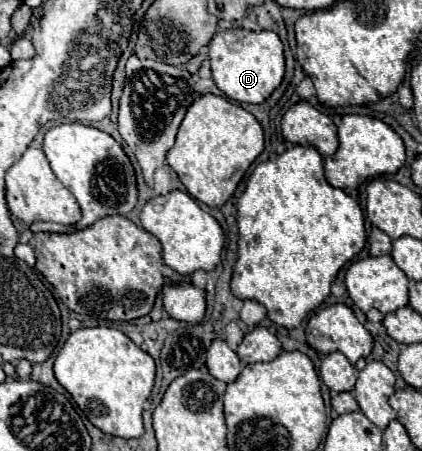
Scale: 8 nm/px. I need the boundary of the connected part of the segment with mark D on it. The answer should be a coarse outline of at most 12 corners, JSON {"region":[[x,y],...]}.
{"region":[[217,32],[209,42],[217,88],[261,104],[285,74],[275,32]]}

